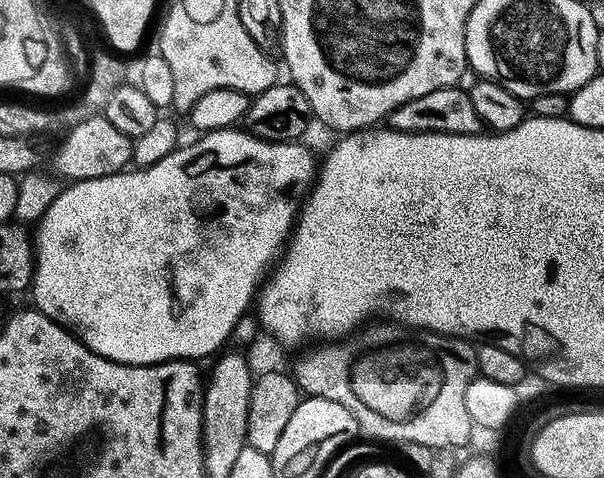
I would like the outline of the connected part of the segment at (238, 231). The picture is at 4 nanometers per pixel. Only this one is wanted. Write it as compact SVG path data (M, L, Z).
M231 128L228 130L207 130L195 142L179 145L177 149L171 151L170 154L164 156L162 160L156 161L151 166L143 166L141 168L127 168L121 174L113 174L112 176L104 176L103 178L89 178L83 182L71 181L62 191L62 194L56 196L56 200L52 201L51 206L44 212L41 219L36 223L38 231L34 234L34 244L32 243L34 277L32 283L32 291L34 290L33 305L36 309L53 320L59 322L61 326L73 332L77 337L82 339L82 343L92 352L96 352L100 356L104 356L113 362L119 362L125 366L151 366L157 362L173 362L175 360L203 360L209 354L217 355L223 349L222 345L227 344L231 337L234 325L241 320L242 316L251 309L252 303L256 298L256 291L259 289L260 283L267 277L268 271L277 263L280 255L283 253L284 247L294 229L294 224L298 216L299 209L310 192L311 186L314 185L316 177L316 158L314 162L314 154L306 146L301 146L301 141L289 142L270 142L268 139L258 138L257 135L247 132L242 128Z

